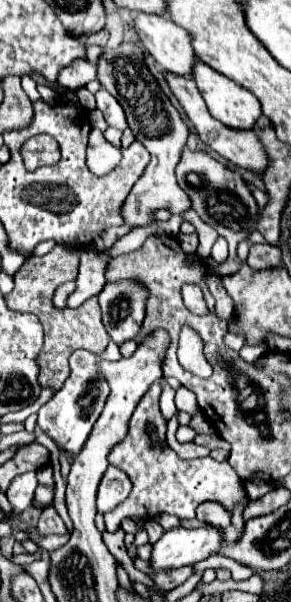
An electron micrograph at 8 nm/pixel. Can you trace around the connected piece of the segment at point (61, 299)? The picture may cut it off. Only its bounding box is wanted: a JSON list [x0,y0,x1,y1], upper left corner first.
[53,281,75,307]

